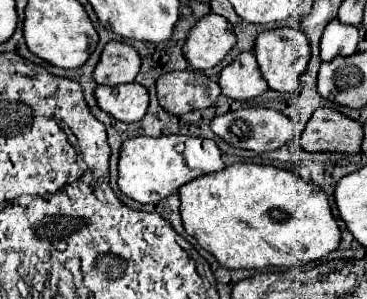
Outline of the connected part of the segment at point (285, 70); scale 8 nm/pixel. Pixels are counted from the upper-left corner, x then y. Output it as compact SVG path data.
M279 27L271 31L263 31L255 39L253 55L257 59L257 65L261 69L263 79L267 81L269 89L279 91L279 93L293 93L299 87L299 77L307 69L309 63L309 39L301 29L293 27Z

